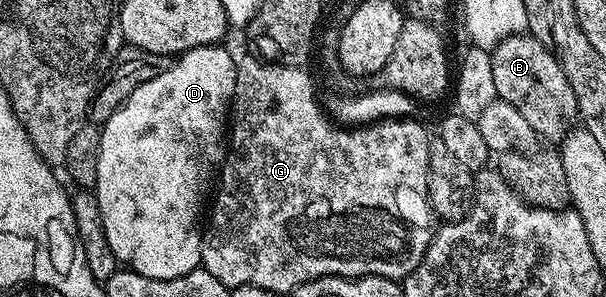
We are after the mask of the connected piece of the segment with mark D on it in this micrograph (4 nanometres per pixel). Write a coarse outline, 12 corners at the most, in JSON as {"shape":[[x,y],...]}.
{"shape":[[180,54],[101,126],[107,247],[201,264],[237,61]]}

